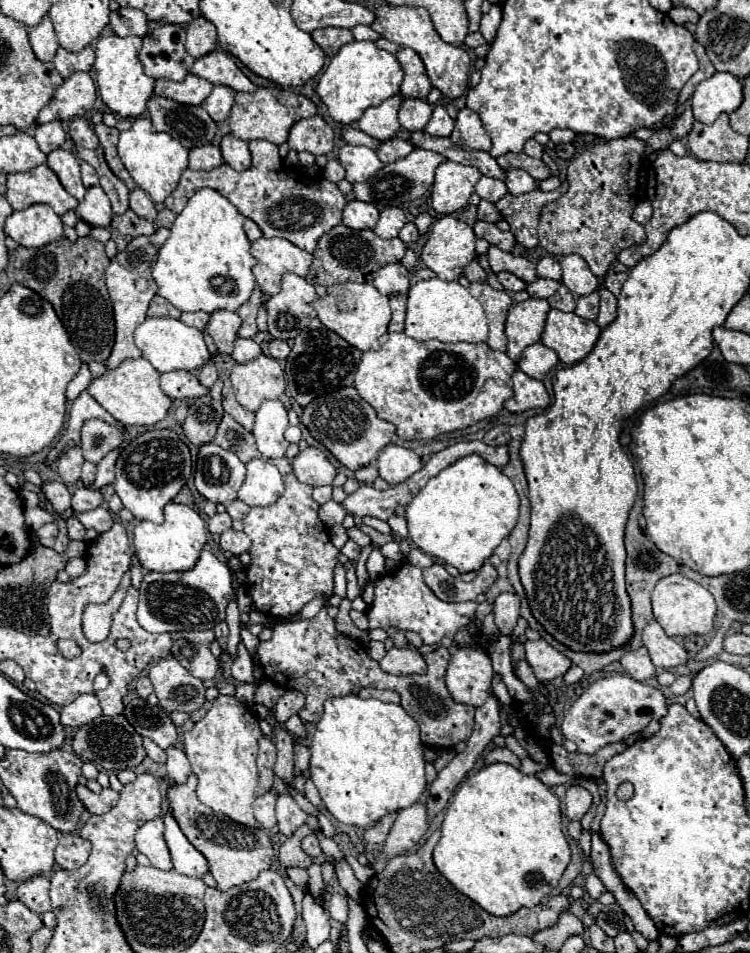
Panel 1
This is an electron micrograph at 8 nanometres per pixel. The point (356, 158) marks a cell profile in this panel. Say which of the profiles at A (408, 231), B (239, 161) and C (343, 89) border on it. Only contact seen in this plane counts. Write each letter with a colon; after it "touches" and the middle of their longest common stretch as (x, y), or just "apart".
A: apart
B: apart
C: apart

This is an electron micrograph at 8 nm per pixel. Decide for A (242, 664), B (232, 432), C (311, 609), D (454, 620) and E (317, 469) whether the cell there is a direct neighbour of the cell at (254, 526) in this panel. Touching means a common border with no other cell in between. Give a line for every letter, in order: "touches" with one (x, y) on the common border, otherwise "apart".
A: apart
B: apart
C: touches (307, 603)
D: apart
E: touches (301, 481)

